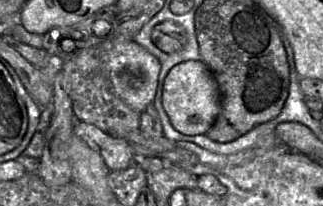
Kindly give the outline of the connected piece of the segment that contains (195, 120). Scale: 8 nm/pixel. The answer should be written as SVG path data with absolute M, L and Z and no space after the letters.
M189 60L172 67L163 83L162 105L177 131L185 135L208 132L220 108L219 87L208 66L202 60Z

